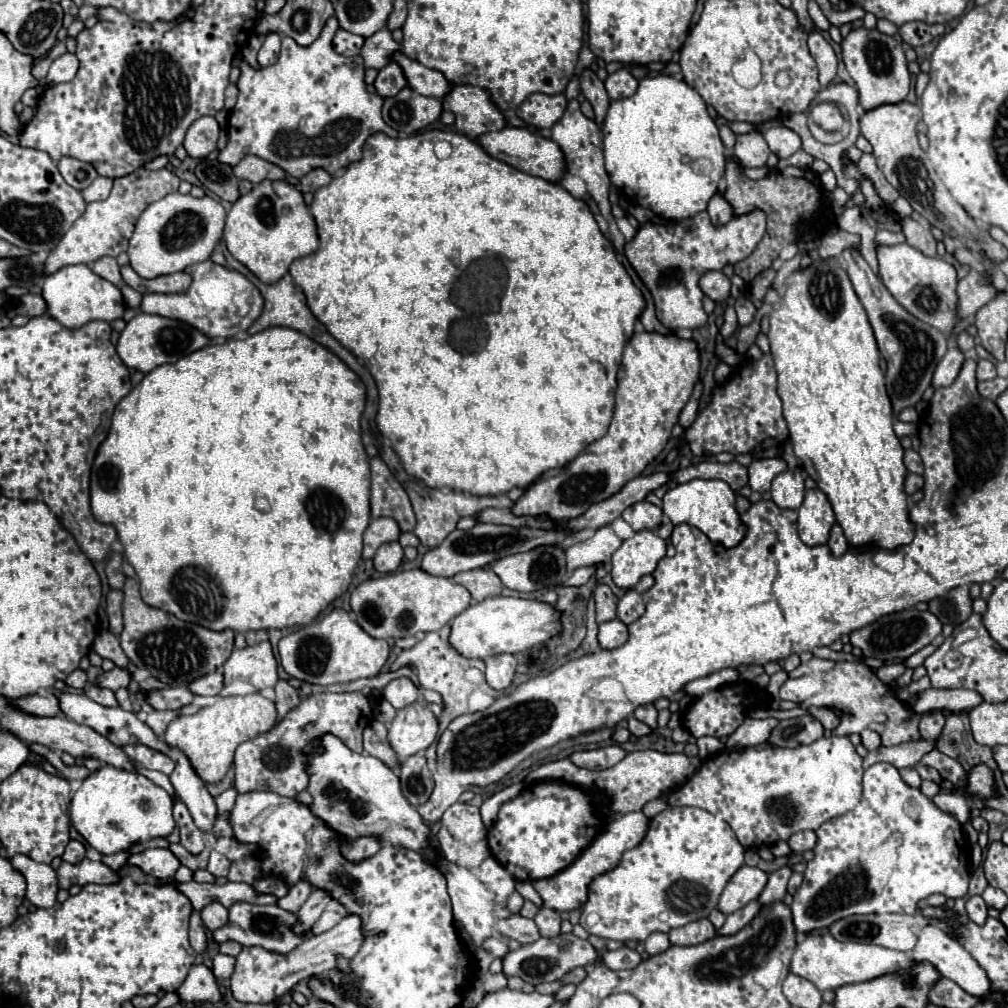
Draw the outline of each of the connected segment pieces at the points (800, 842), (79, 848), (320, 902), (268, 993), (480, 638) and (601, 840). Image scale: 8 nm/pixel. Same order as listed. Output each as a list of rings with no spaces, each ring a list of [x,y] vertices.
[[[799,831],[799,833],[791,835],[791,839],[787,843],[793,853],[803,853],[803,851],[809,851],[815,847],[817,835],[815,835],[815,831]]]
[[[69,841],[69,845],[65,847],[65,853],[61,855],[63,861],[67,863],[79,863],[85,859],[85,847],[81,841]]]
[[[315,887],[313,893],[309,895],[309,899],[299,909],[299,923],[295,925],[295,931],[297,933],[309,931],[315,925],[315,921],[321,917],[321,913],[329,901],[331,901],[331,895],[327,895],[327,891],[323,891],[323,889]]]
[[[347,915],[333,929],[321,935],[313,935],[309,941],[299,945],[289,955],[277,955],[261,947],[243,947],[241,953],[237,955],[237,965],[231,975],[233,997],[243,1003],[275,1003],[285,993],[291,993],[293,985],[299,983],[301,979],[313,973],[327,975],[331,969],[335,969],[337,955],[349,959],[355,957],[359,947],[363,945],[363,939],[365,937],[363,937],[363,925],[359,915]]]
[[[487,597],[473,607],[467,607],[461,615],[451,621],[451,645],[463,657],[487,659],[497,653],[519,653],[537,643],[543,643],[559,633],[559,611],[555,605],[535,601],[535,599],[519,599],[519,597]]]
[[[641,811],[627,813],[627,815],[621,815],[621,817],[613,819],[613,821],[609,821],[605,825],[605,829],[593,839],[593,843],[589,843],[569,867],[565,867],[563,871],[555,873],[553,877],[537,879],[533,883],[537,893],[543,899],[543,905],[549,907],[549,909],[555,909],[555,911],[573,911],[573,909],[581,907],[587,901],[587,887],[589,887],[591,879],[601,875],[601,873],[611,871],[619,863],[619,859],[621,859],[625,849],[637,847],[643,841],[645,833],[647,833],[647,823],[649,823],[649,819]]]

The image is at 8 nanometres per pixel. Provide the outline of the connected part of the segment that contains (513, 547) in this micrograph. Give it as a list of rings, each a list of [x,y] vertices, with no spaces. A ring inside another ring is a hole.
[[[477,523],[469,531],[455,529],[439,547],[429,549],[423,555],[421,569],[427,571],[429,575],[453,577],[455,573],[469,571],[469,569],[477,569],[477,567],[485,567],[485,565],[491,565],[493,561],[497,561],[501,557],[515,555],[515,553],[523,553],[523,551],[531,551],[531,549],[535,549],[539,545],[557,545],[567,535],[571,535],[571,533],[565,531],[565,529],[543,531],[543,529],[531,529],[531,527],[509,527],[509,525]]]

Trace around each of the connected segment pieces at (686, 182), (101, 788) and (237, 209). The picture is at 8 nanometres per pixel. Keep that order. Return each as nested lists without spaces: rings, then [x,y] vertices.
[[[669,75],[643,77],[635,95],[609,105],[607,117],[603,121],[603,155],[605,169],[613,185],[631,203],[647,207],[665,219],[685,219],[705,211],[709,199],[717,193],[717,185],[727,163],[719,129],[709,117],[705,101],[685,81]]]
[[[103,765],[101,769],[91,773],[87,779],[83,779],[83,785],[75,791],[75,795],[71,799],[69,813],[71,813],[73,827],[101,855],[119,853],[119,851],[133,847],[135,843],[145,843],[145,841],[155,839],[155,837],[169,837],[169,833],[175,829],[171,795],[165,789],[161,789],[159,785],[155,785],[153,781],[149,781],[145,775],[125,771],[125,769],[117,769],[111,765]]]
[[[263,181],[233,203],[227,213],[223,239],[229,253],[255,277],[263,283],[275,283],[287,273],[293,259],[315,253],[317,227],[295,185],[287,181]]]

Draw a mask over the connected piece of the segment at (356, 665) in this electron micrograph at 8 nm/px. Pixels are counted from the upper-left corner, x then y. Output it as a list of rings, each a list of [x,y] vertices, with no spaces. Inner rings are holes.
[[[333,609],[323,619],[297,629],[279,641],[283,669],[291,677],[315,685],[349,683],[361,677],[375,677],[385,665],[389,651],[391,649],[385,639],[375,639],[367,635],[343,609]]]

